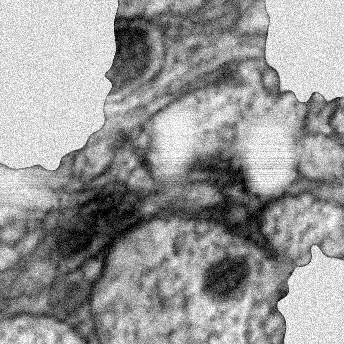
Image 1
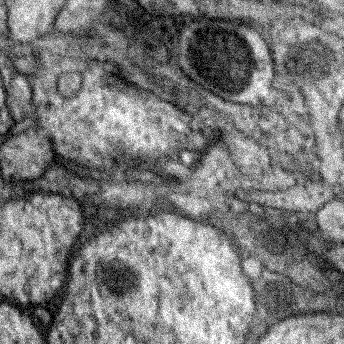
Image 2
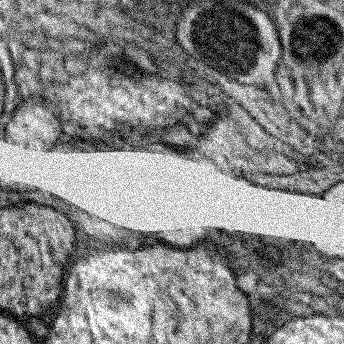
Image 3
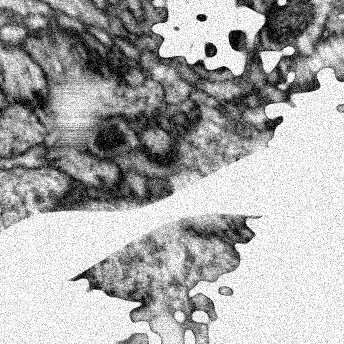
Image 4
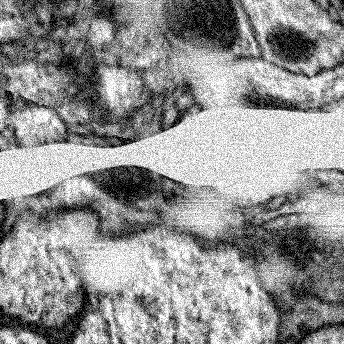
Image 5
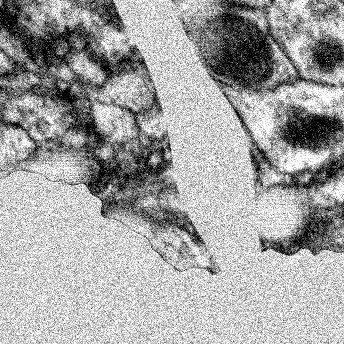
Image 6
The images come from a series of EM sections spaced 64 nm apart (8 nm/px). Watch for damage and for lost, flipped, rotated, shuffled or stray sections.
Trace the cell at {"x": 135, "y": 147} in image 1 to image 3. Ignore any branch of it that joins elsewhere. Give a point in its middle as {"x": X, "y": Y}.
{"x": 203, "y": 115}

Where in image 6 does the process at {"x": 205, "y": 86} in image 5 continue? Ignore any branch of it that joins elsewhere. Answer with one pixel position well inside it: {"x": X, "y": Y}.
{"x": 303, "y": 125}

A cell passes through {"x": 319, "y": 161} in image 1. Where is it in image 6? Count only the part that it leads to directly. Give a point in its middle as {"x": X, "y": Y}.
{"x": 5, "y": 144}

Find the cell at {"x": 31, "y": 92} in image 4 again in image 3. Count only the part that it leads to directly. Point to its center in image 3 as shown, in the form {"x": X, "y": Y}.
{"x": 29, "y": 83}

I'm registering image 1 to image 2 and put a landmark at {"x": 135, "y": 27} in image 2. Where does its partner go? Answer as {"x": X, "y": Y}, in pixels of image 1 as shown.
{"x": 208, "y": 27}

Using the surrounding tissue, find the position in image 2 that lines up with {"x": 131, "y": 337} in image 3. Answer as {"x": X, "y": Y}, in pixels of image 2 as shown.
{"x": 136, "y": 320}

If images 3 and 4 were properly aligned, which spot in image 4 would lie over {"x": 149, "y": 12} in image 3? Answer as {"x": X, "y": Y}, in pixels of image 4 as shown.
{"x": 137, "y": 12}

